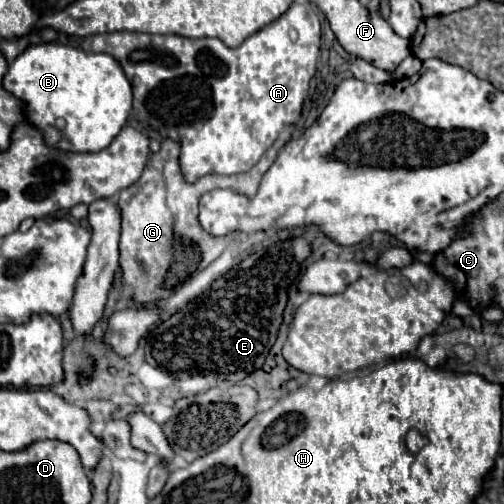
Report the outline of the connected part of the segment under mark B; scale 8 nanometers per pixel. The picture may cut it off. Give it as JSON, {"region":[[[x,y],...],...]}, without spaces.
{"region":[[[69,45],[27,47],[9,65],[3,87],[25,101],[29,121],[47,137],[47,143],[67,151],[105,149],[131,113],[131,85],[121,65],[107,53],[87,53]]]}

